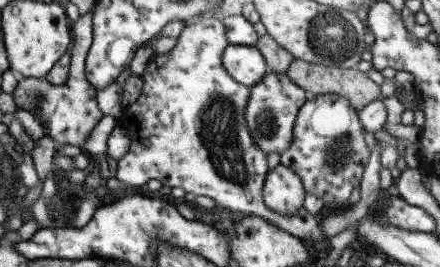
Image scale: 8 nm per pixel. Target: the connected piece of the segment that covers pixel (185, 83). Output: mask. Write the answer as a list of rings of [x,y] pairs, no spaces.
[[[208,16],[185,25],[173,48],[154,54],[141,76],[143,85],[139,97],[123,110],[121,121],[129,137],[129,151],[118,160],[114,177],[126,187],[145,185],[149,179],[158,179],[167,187],[181,187],[186,193],[210,197],[216,205],[231,211],[264,217],[303,240],[314,244],[329,242],[318,226],[320,217],[309,213],[304,207],[293,215],[281,215],[265,205],[262,189],[269,171],[267,155],[253,142],[247,129],[244,115],[250,88],[235,82],[223,68],[223,50],[229,45],[222,21]]]

